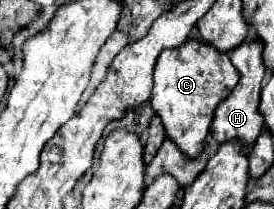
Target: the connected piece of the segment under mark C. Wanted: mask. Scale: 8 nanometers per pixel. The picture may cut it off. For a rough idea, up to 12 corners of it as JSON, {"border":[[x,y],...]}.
{"border":[[187,39],[157,57],[151,107],[197,157],[237,83],[227,53]]}

